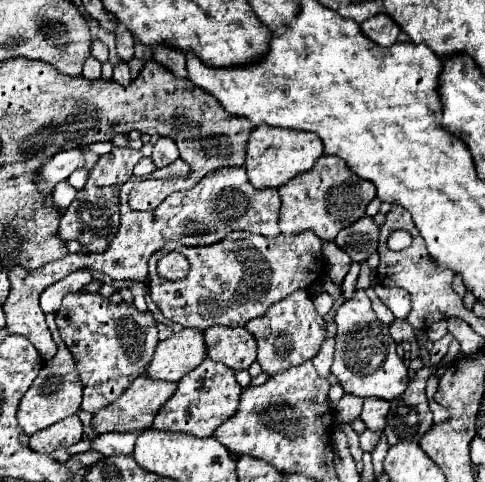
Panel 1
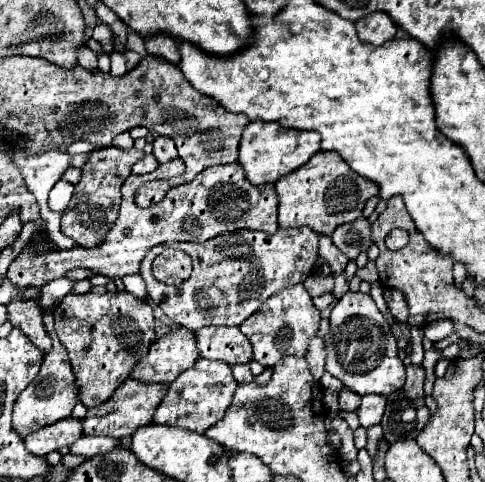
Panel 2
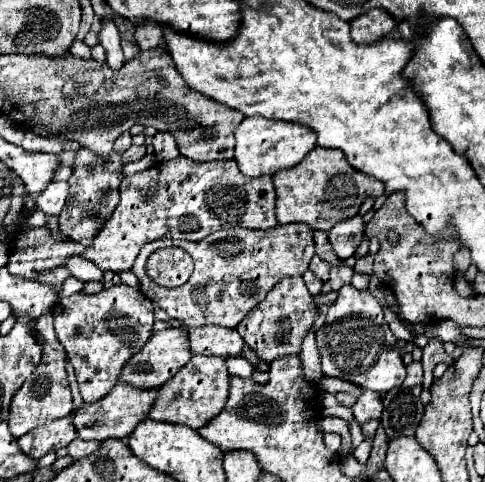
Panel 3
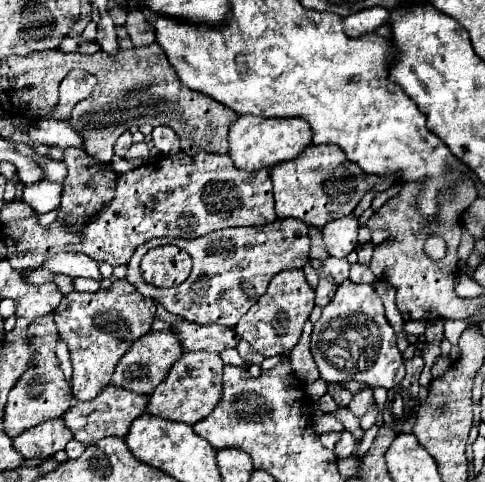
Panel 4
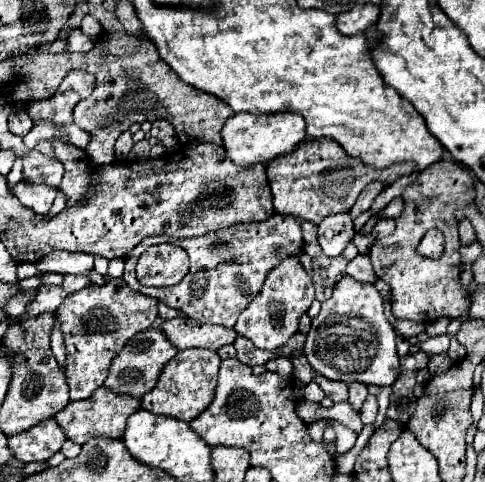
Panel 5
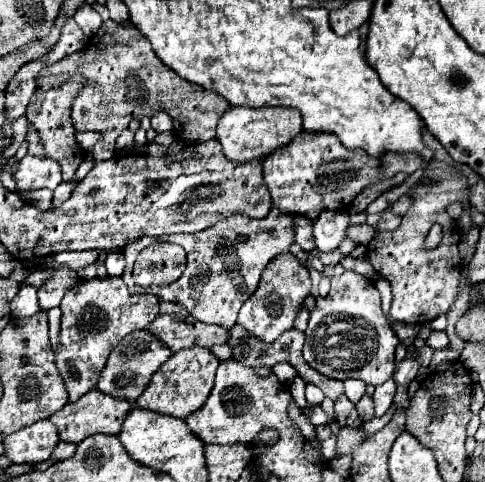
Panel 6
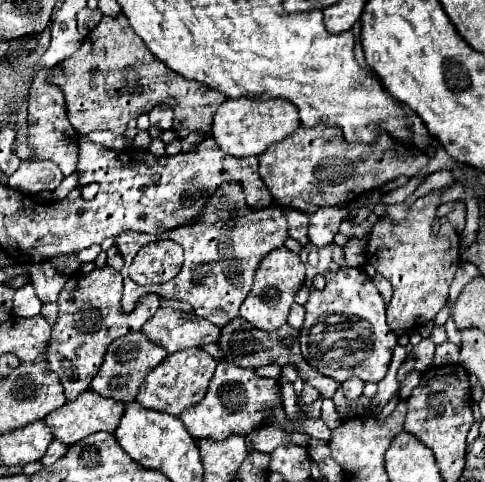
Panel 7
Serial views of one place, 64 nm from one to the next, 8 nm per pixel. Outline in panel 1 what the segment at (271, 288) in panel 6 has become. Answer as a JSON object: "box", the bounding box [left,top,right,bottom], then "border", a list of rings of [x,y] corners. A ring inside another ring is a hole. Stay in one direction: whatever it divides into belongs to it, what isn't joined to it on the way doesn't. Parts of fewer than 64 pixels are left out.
{"box":[246,290,326,374],"border":[[[296,290],[290,296],[286,296],[280,302],[274,302],[264,316],[254,318],[246,324],[246,330],[254,336],[258,344],[258,358],[256,362],[262,366],[264,372],[276,374],[292,364],[302,364],[310,360],[316,352],[318,346],[322,344],[326,336],[326,322],[324,318],[316,312],[310,294],[306,290]]]}

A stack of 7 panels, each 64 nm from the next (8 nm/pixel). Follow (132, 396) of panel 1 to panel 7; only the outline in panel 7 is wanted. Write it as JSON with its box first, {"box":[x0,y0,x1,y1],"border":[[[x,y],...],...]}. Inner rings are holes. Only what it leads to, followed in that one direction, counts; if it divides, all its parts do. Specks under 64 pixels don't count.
{"box":[44,390,124,446],"border":[[[84,390],[76,400],[66,402],[62,408],[58,408],[52,414],[48,414],[44,418],[44,424],[52,430],[56,440],[60,440],[62,444],[70,446],[70,444],[80,442],[84,436],[90,436],[90,434],[100,432],[100,430],[102,432],[114,432],[116,426],[118,426],[120,416],[122,416],[122,410],[124,410],[124,404],[108,400],[108,398],[102,398],[102,396],[96,396],[96,392],[92,392],[92,390]]]}

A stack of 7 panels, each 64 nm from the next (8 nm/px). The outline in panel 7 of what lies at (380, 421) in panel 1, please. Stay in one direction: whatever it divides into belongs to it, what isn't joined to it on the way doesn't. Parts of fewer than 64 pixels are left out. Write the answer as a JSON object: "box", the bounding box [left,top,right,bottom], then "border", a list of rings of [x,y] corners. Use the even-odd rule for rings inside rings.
{"box":[342,378,364,400],"border":[[[348,378],[348,380],[342,384],[342,388],[344,388],[344,396],[346,396],[348,400],[352,400],[352,398],[358,398],[358,396],[362,394],[364,382],[362,382],[362,380],[356,380],[356,378]]]}

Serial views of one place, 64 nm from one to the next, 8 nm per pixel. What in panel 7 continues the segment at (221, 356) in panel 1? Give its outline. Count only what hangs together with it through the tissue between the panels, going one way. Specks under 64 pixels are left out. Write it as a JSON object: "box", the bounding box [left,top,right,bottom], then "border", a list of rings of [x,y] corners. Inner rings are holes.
{"box":[142,306,220,352],"border":[[[160,306],[158,312],[142,326],[142,334],[150,342],[162,346],[166,352],[178,352],[216,342],[220,328],[200,316]]]}

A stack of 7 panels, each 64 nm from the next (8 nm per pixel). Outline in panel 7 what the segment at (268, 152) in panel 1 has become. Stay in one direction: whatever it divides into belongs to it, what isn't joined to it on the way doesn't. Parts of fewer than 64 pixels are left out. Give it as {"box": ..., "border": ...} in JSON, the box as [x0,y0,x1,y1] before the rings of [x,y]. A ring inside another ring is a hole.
{"box":[212,98,300,156],"border":[[[226,98],[218,112],[214,114],[212,120],[212,138],[216,140],[216,144],[228,152],[230,156],[258,156],[262,154],[270,144],[276,144],[280,140],[284,140],[286,136],[290,136],[296,126],[300,124],[298,116],[296,116],[296,108],[292,108],[292,104],[288,104],[288,100],[256,100],[256,98]]]}

